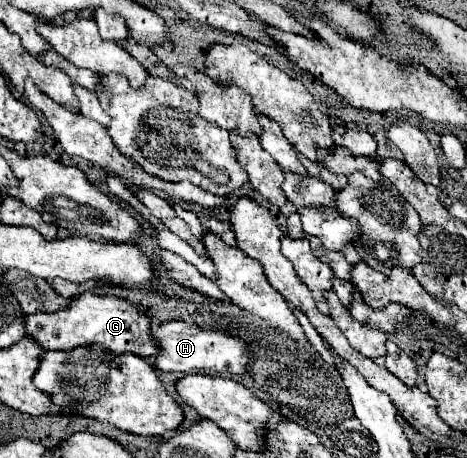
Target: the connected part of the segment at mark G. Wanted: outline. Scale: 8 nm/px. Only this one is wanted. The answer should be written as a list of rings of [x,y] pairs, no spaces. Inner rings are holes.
[[[83,293],[79,297],[69,299],[71,303],[67,305],[67,309],[57,309],[55,313],[33,313],[33,315],[25,315],[25,335],[31,337],[35,343],[39,343],[45,351],[47,349],[73,349],[79,345],[101,345],[103,349],[109,349],[111,353],[135,353],[141,357],[151,357],[157,351],[155,339],[151,337],[151,323],[147,319],[147,315],[129,299],[119,299],[119,297],[111,297],[111,295],[93,295],[93,293]]]

